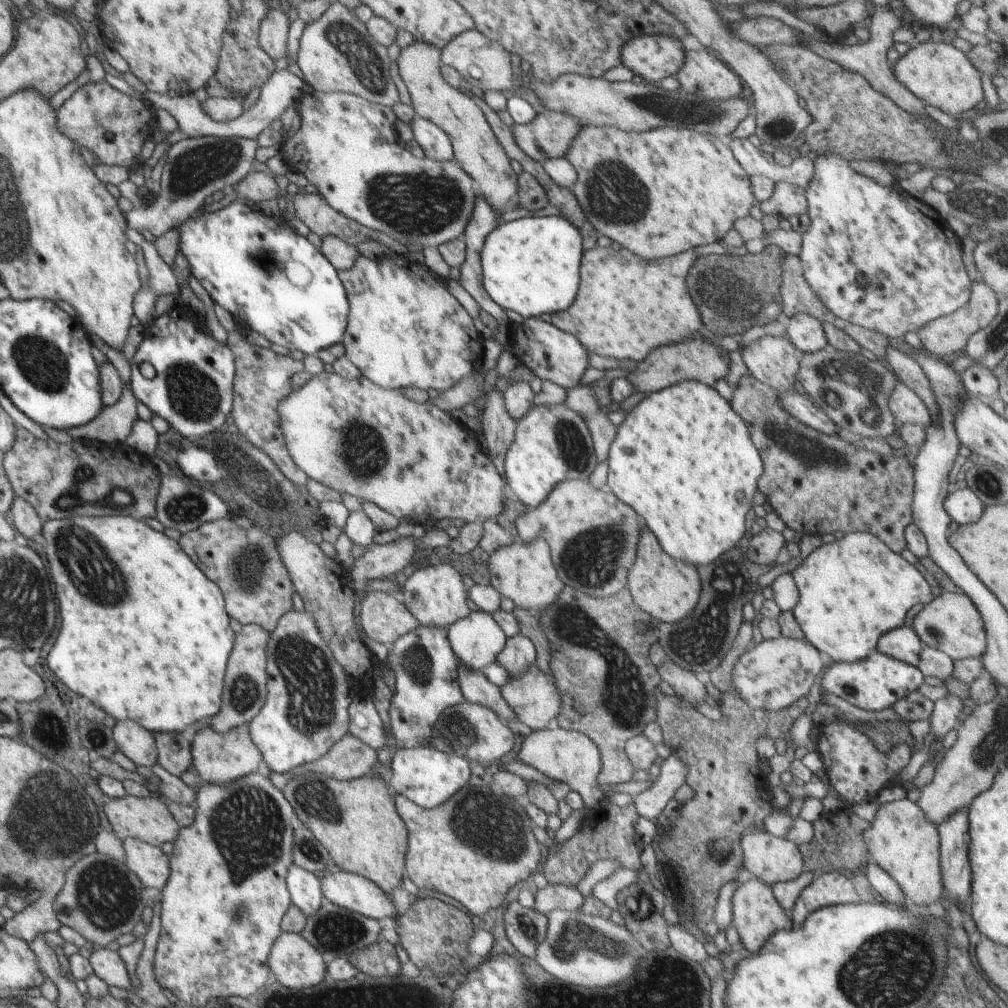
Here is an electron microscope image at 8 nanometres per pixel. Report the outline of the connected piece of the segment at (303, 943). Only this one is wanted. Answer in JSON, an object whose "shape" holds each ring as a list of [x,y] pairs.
{"shape":[[[282,933],[273,943],[269,968],[286,988],[308,988],[326,979],[327,964],[322,954],[300,933]]]}

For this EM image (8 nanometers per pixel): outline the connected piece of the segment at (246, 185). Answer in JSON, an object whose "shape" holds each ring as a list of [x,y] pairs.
{"shape":[[[252,170],[238,184],[232,186],[238,194],[239,201],[252,200],[255,203],[264,200],[276,199],[279,187],[272,175],[258,170]]]}

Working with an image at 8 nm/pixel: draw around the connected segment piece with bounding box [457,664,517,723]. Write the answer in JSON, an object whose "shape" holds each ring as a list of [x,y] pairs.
{"shape":[[[459,664],[457,672],[465,701],[491,709],[503,722],[509,723],[517,720],[514,710],[507,706],[499,688],[489,682],[482,671],[468,671]]]}

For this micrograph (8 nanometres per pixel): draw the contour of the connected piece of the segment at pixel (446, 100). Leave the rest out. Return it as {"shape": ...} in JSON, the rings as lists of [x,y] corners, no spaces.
{"shape":[[[416,41],[401,50],[397,60],[402,80],[408,87],[412,107],[421,118],[434,122],[435,126],[450,138],[454,160],[476,183],[478,195],[487,200],[496,211],[507,212],[521,205],[519,198],[519,175],[514,172],[504,148],[498,143],[482,110],[466,93],[446,83],[440,73],[440,50]]]}

